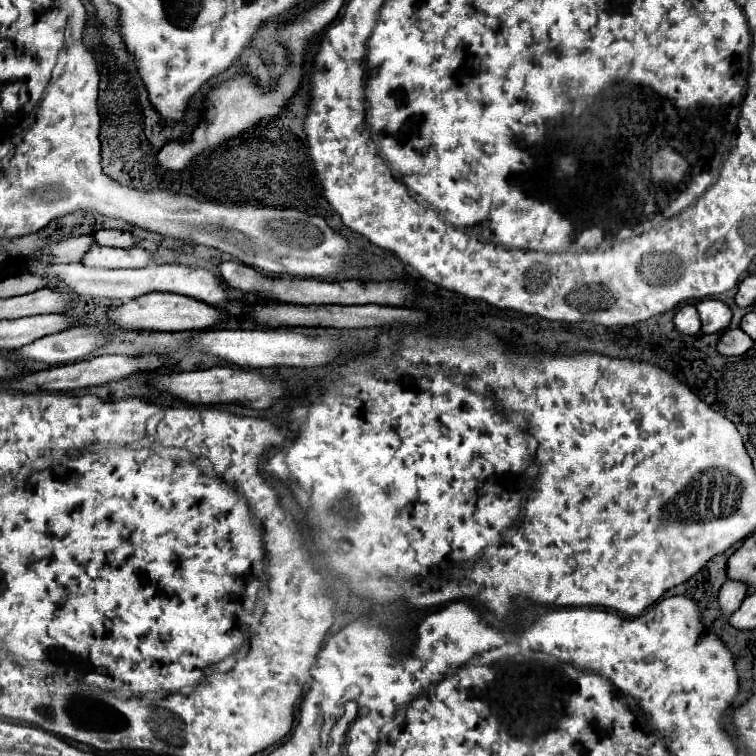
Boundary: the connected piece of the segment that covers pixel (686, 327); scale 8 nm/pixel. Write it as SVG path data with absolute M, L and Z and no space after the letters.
M692 304L682 306L674 316L674 326L682 334L690 334L690 336L698 334L700 332L700 318L698 318L696 308Z

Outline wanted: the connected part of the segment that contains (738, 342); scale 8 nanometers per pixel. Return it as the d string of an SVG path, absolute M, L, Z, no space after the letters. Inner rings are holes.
M740 328L736 330L724 330L718 344L716 344L716 350L722 354L722 356L740 356L744 354L746 350L750 350L754 346L754 340L742 332Z

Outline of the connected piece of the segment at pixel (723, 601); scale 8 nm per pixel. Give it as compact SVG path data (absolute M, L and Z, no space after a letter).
M726 580L724 586L718 592L718 604L724 616L734 614L742 600L746 598L746 584L744 582L734 582L734 580Z

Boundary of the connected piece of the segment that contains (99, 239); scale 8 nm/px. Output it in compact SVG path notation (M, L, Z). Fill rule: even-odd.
M96 230L92 238L98 246L112 246L112 248L130 248L134 246L134 236L122 230Z

